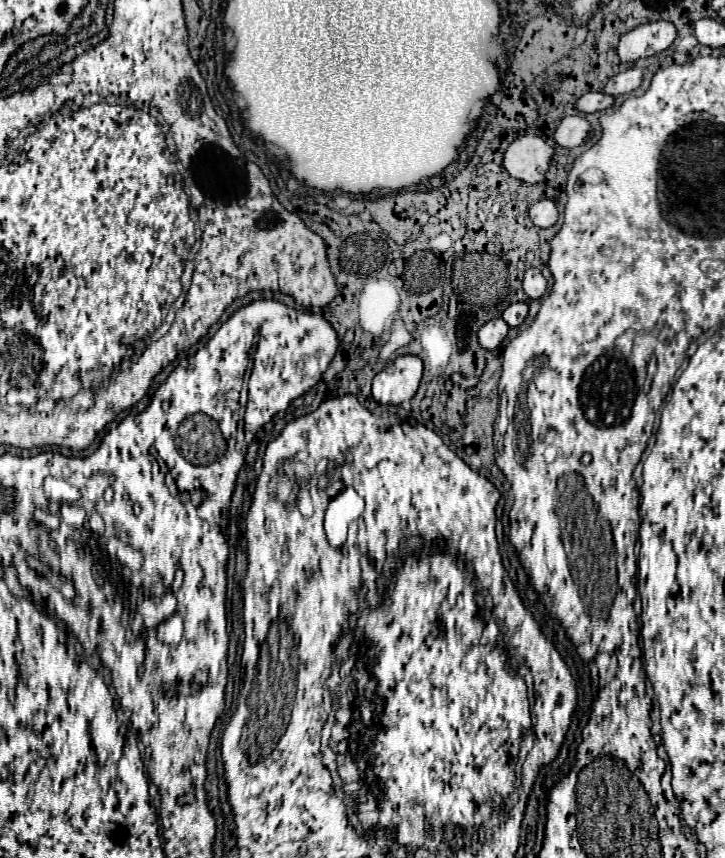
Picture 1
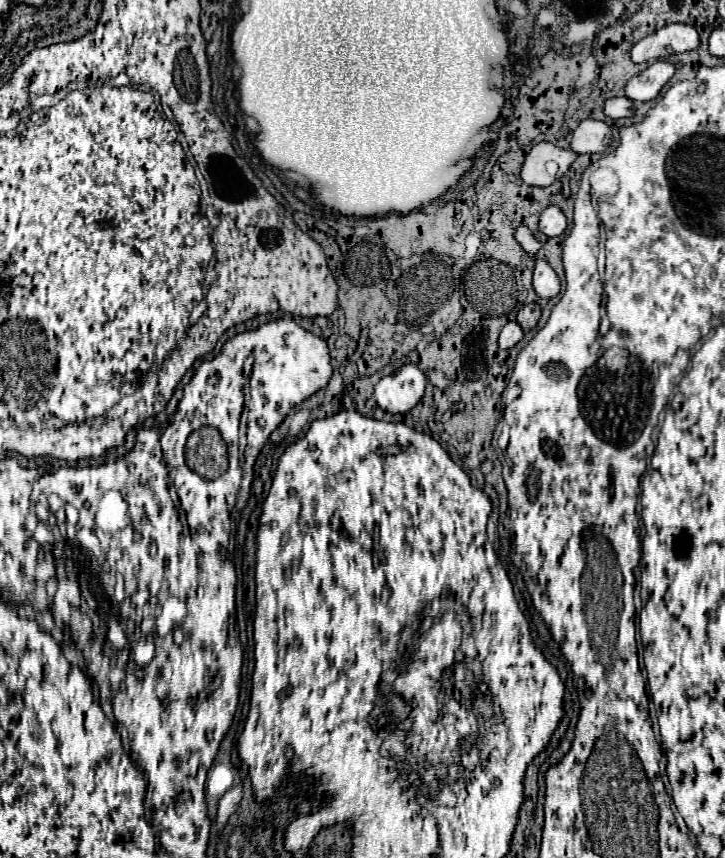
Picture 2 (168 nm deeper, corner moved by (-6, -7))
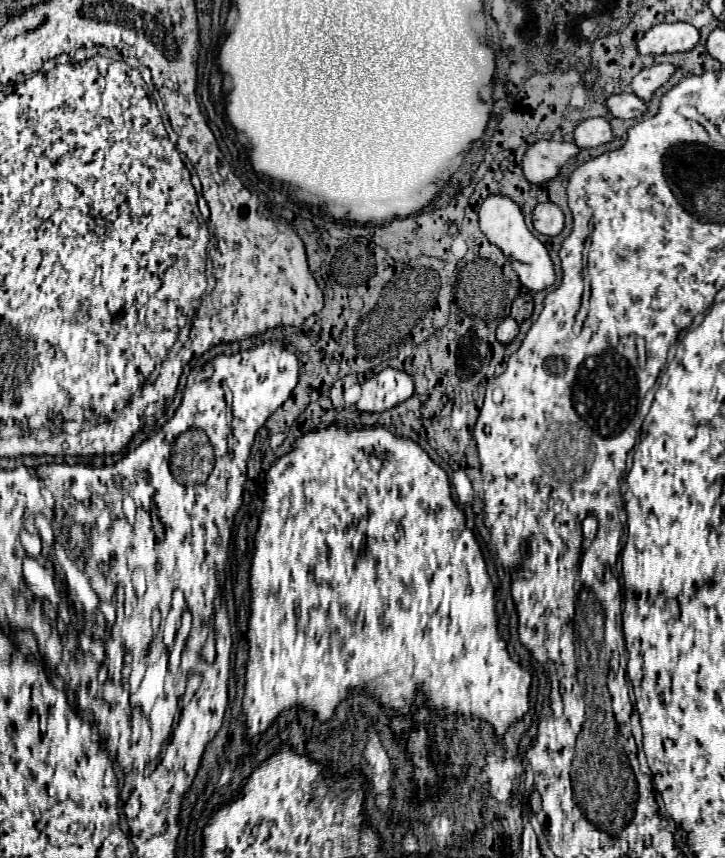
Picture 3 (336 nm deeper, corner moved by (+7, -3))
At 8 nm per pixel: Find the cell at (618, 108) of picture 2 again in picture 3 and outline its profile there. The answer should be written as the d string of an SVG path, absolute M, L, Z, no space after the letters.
M620 93L620 95L610 95L606 99L606 107L610 115L620 117L620 119L638 119L646 111L646 105L642 99L634 97L632 93Z

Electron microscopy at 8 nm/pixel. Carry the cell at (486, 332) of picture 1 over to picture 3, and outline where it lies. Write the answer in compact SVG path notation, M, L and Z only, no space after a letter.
M506 317L496 329L496 339L500 343L510 343L516 335L518 335L518 323L512 317Z

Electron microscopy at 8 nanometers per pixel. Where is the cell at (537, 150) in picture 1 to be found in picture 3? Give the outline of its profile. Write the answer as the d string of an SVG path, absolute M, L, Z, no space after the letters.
M536 141L528 147L522 173L530 183L544 183L556 177L562 165L574 157L580 149L574 143L558 143L558 141Z

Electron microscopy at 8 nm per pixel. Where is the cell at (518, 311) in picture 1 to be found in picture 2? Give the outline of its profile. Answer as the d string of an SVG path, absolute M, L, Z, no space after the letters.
M531 303L531 305L525 305L519 315L517 315L517 323L523 327L523 331L531 331L537 321L541 317L541 307L537 303Z

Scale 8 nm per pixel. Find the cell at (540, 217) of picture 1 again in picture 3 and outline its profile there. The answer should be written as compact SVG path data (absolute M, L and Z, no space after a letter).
M538 203L532 213L532 223L542 235L558 235L564 227L564 215L554 203Z

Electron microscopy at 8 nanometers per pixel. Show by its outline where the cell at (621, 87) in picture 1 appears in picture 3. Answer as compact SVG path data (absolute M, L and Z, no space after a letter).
M660 63L660 65L644 67L638 75L634 75L634 79L630 83L632 93L636 97L640 97L642 101L650 101L652 93L670 79L672 71L674 71L674 67L670 63Z

